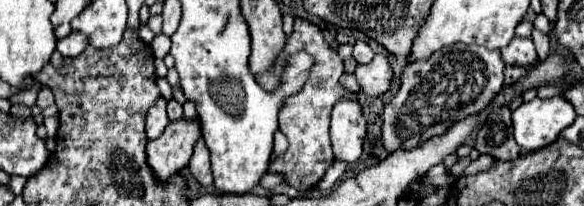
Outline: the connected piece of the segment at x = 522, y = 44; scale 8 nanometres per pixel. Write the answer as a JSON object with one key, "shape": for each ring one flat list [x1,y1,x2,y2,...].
{"shape":[[514,37,506,47,502,47,502,59,506,65,530,65,538,55,530,37]]}

